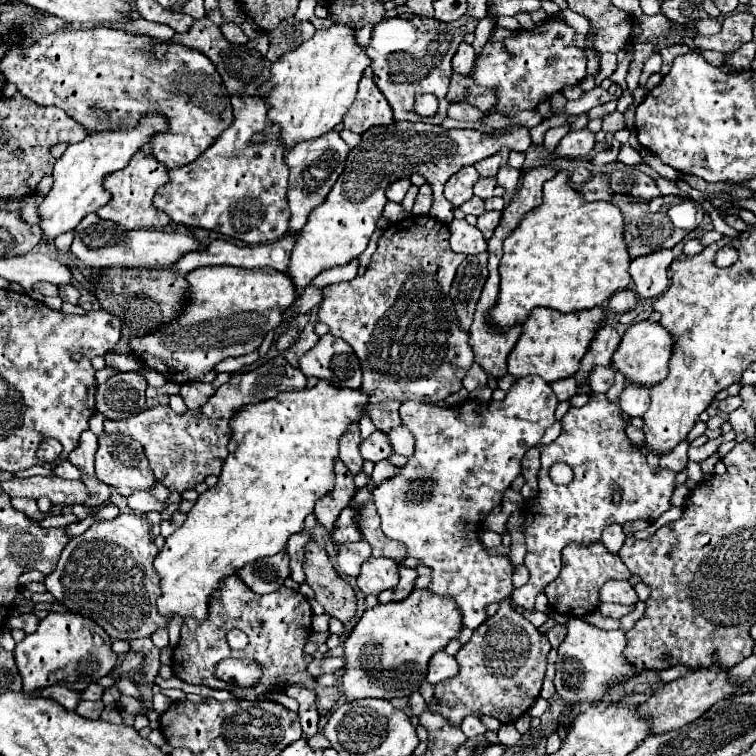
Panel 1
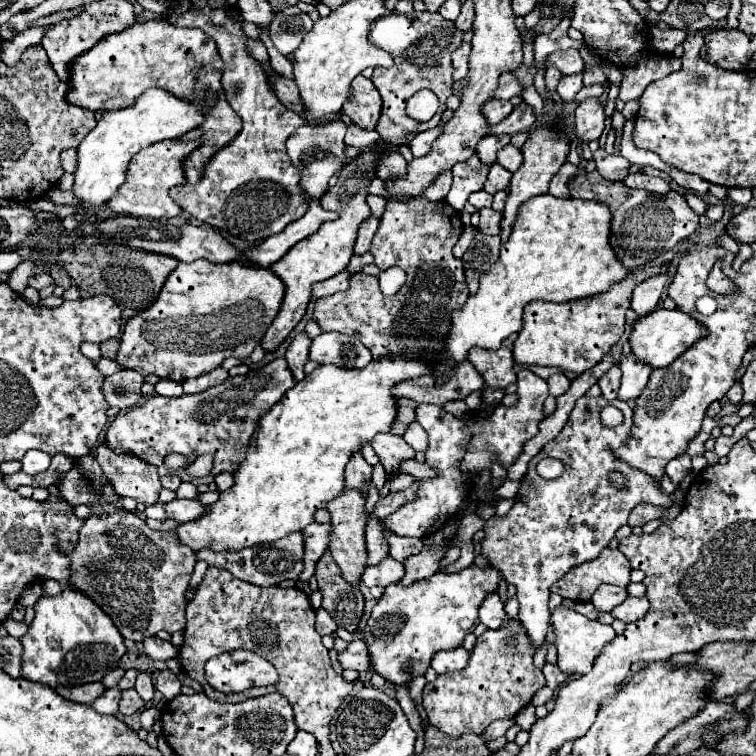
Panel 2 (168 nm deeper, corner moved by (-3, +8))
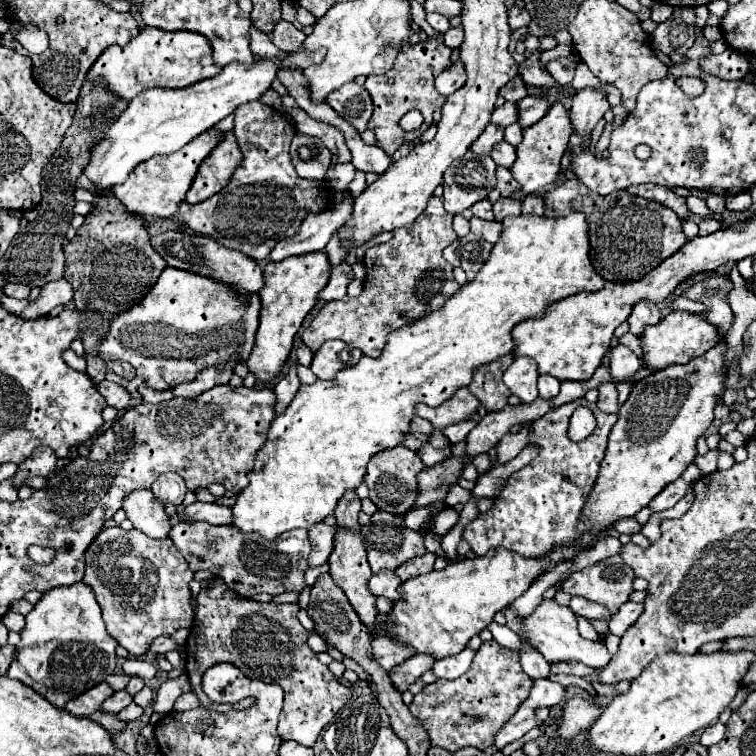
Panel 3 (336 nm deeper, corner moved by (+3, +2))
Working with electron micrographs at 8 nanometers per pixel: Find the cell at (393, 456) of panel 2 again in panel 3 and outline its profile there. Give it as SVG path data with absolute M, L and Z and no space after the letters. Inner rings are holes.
M404 445L394 447L392 451L382 451L380 455L376 455L376 459L372 459L372 463L368 463L368 471L364 477L370 489L370 501L378 507L378 511L386 511L386 513L404 517L406 513L416 509L416 499L418 499L416 475L424 469L426 465L422 463L422 459L414 451L406 449Z

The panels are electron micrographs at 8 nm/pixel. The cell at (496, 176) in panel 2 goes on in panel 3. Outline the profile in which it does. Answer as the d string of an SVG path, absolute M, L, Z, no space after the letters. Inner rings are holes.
M498 167L496 177L498 177L496 189L490 191L490 195L488 195L488 201L490 201L490 203L496 203L498 199L510 197L510 195L514 195L516 191L520 191L520 183L516 183L516 179L512 177L512 173L510 173L506 167Z

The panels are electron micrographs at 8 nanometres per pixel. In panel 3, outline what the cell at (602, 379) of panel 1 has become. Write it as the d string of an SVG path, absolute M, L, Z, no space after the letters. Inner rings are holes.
M604 383L600 389L600 399L598 399L598 407L600 407L600 411L604 411L604 413L618 413L618 391L616 391L616 385L614 383Z

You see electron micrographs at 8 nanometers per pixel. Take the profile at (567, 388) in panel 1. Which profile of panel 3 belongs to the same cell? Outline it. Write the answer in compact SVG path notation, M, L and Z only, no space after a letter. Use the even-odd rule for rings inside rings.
M552 375L538 377L538 397L552 399L558 391L560 391L560 381L556 381Z

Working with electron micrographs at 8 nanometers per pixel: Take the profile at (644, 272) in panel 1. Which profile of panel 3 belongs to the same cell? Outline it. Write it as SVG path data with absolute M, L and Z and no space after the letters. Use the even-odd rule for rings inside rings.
M636 303L636 307L632 309L632 315L628 317L628 323L630 323L630 333L636 337L642 337L648 325L660 323L660 309L652 303Z

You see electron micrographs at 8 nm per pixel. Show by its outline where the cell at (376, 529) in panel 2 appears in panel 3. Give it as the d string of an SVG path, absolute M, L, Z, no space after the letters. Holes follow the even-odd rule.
M376 511L372 515L370 523L360 529L360 537L368 551L368 563L372 567L372 573L378 573L380 569L396 569L402 563L426 553L424 535L420 531L412 531L412 529L404 527L402 517L396 517L396 515L384 513L384 511Z

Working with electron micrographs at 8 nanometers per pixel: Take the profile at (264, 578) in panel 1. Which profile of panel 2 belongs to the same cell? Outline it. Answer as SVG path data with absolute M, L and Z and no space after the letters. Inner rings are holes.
M290 533L278 541L272 541L270 545L254 545L238 553L214 553L202 549L202 553L196 553L196 557L206 561L208 565L228 569L234 577L246 583L258 587L270 587L270 585L278 585L284 579L298 579L298 573L302 571L302 533Z

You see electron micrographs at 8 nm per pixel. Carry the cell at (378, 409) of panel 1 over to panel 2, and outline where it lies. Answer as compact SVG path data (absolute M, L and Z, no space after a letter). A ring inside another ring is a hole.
M398 397L396 399L396 419L394 419L394 425L390 429L390 433L396 433L396 435L402 435L406 431L406 425L410 425L410 421L414 421L414 409L416 409L416 401L410 401L410 399L404 399L404 397Z

